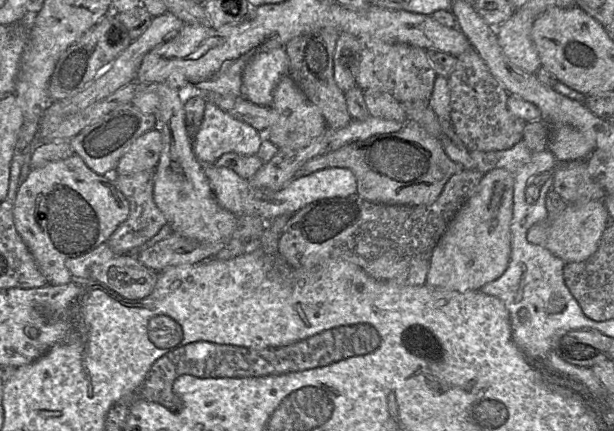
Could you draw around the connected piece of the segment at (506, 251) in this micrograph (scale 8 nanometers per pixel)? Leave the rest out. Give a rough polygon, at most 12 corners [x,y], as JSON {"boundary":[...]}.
{"boundary":[[485,173],[434,247],[425,284],[505,272],[514,176]]}

